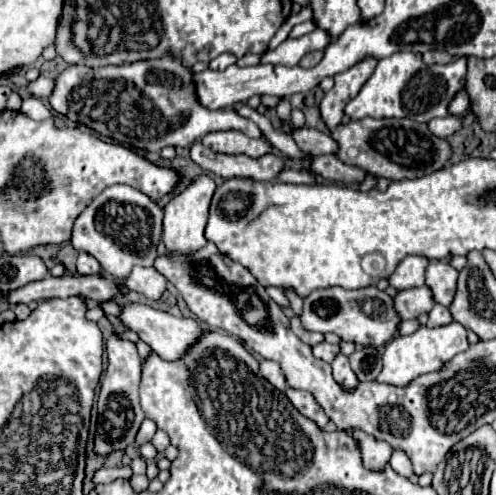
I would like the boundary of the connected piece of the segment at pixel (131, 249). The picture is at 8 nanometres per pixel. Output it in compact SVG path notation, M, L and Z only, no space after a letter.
M131 186L105 188L75 220L71 244L75 250L83 250L97 258L103 272L113 278L125 280L133 266L153 266L157 258L157 244L163 230L163 210L157 202L149 200L143 192Z

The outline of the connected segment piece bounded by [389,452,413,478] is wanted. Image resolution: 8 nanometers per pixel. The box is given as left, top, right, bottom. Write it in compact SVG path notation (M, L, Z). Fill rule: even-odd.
M393 452L393 458L389 460L389 464L393 466L393 470L395 472L399 472L401 476L411 476L413 474L413 468L411 468L411 462L409 460L399 460L399 462L395 462L395 452Z

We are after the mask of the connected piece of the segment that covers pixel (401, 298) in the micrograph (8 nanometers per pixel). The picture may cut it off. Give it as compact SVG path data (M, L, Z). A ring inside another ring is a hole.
M429 286L407 288L395 296L395 308L403 320L417 318L423 312L429 312L433 306L435 302L433 302L433 294L429 294Z

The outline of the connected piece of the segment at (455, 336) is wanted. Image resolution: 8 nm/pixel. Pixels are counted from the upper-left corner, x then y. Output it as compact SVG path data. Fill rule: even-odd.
M451 322L439 328L421 326L411 336L395 336L393 340L387 342L383 352L383 370L377 376L377 382L391 386L407 386L409 382L413 382L413 378L439 370L447 360L451 360L459 352L465 352L467 348L469 348L467 330L459 322Z

